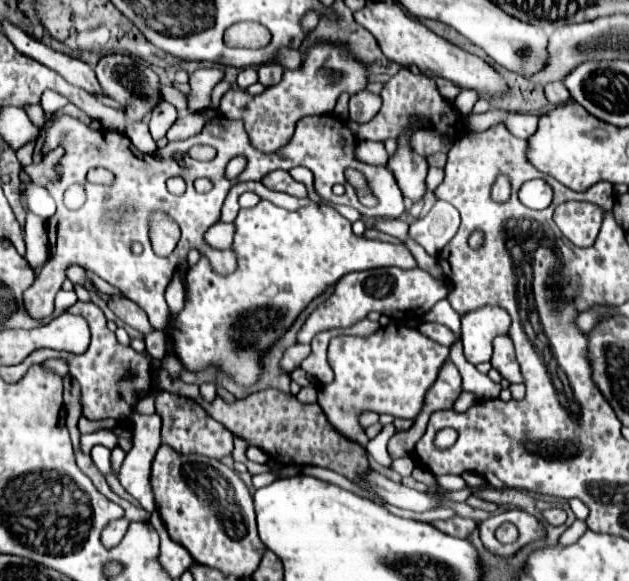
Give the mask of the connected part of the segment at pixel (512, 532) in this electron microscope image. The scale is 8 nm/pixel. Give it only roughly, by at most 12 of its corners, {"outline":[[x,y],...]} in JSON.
{"outline":[[504,523],[496,537],[503,544],[513,543],[518,538],[515,525]]}

